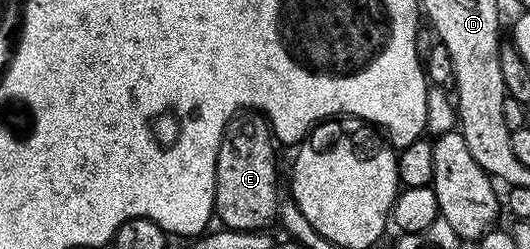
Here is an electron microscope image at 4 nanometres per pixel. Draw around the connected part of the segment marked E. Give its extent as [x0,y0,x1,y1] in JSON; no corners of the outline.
[215,110,279,232]

